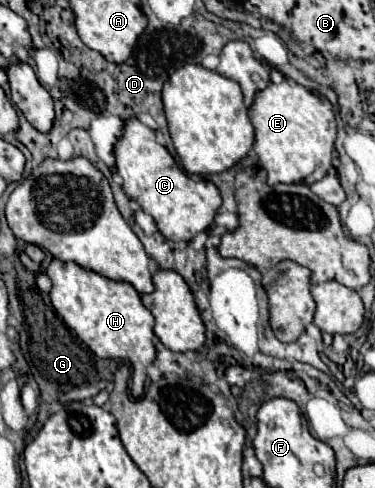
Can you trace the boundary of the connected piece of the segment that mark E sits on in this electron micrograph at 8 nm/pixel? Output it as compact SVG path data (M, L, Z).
M286 78L282 84L268 84L256 92L248 114L254 126L252 150L268 172L268 184L312 184L326 176L332 166L336 140L336 118L328 98Z

